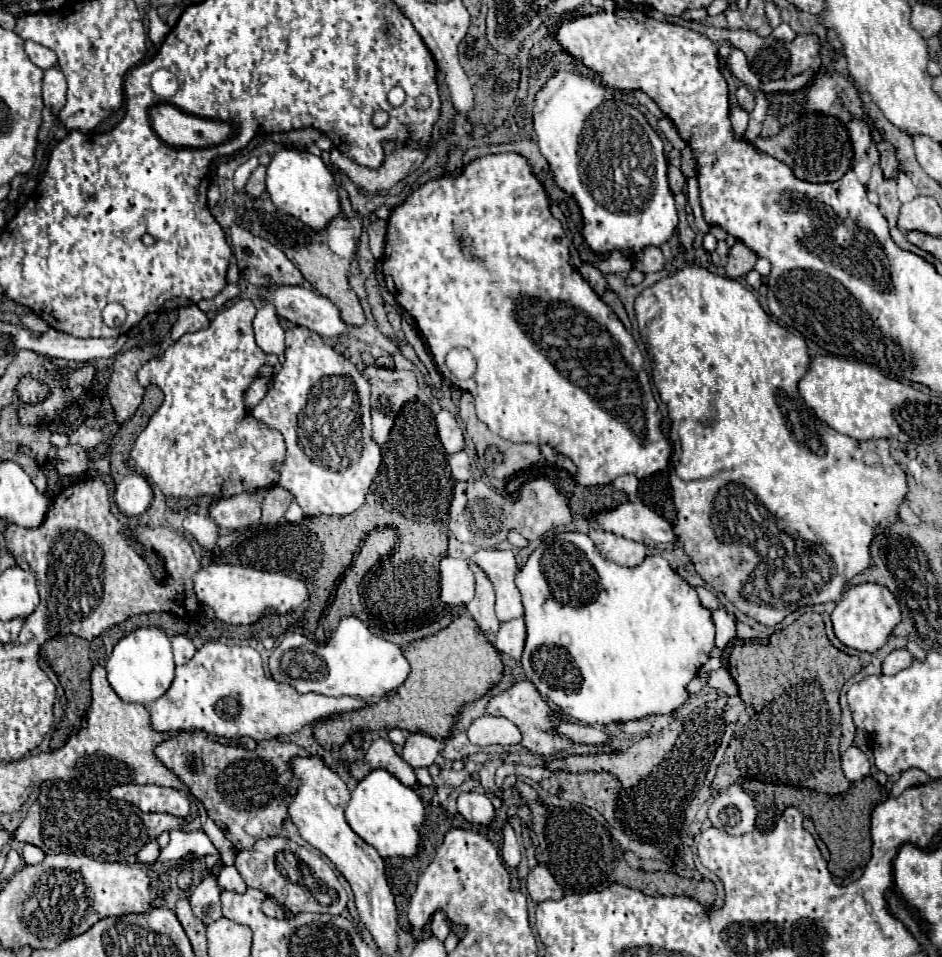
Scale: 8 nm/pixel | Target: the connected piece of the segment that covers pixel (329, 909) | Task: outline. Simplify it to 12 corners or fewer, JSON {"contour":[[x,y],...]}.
{"contour":[[286,836],[236,854],[248,888],[292,914],[338,916],[348,894]]}

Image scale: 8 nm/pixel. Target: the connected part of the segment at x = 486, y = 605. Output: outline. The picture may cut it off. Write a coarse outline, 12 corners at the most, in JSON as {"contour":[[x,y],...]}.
{"contour":[[470,560],[476,596],[466,608],[488,638],[500,622],[494,614],[494,586]]}

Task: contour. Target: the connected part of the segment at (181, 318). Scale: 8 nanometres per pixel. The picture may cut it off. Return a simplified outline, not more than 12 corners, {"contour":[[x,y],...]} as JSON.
{"contour":[[198,306],[178,310],[172,326],[176,342],[186,332],[208,328],[210,320]]}

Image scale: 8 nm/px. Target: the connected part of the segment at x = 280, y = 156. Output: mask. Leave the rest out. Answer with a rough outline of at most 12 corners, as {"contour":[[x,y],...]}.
{"contour":[[278,150],[266,190],[314,230],[340,214],[330,170],[306,150]]}

